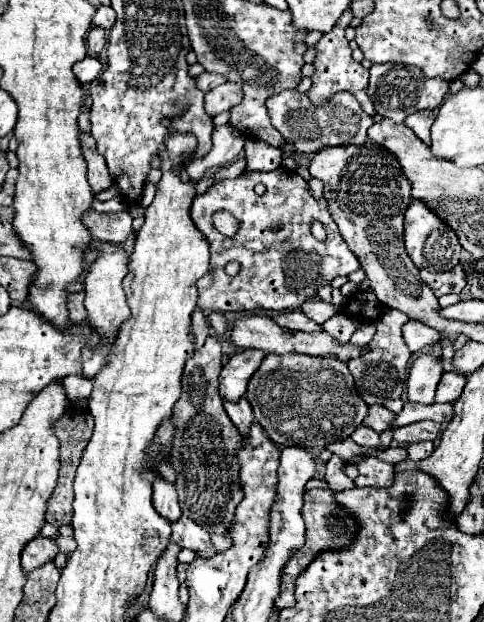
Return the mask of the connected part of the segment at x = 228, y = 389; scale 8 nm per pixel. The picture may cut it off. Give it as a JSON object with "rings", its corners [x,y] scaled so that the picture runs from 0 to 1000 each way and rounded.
{"rings":[[[502,563],[473,576],[452,605],[452,630],[465,643],[494,643],[506,627],[519,601],[535,592],[548,576],[543,563]]]}

